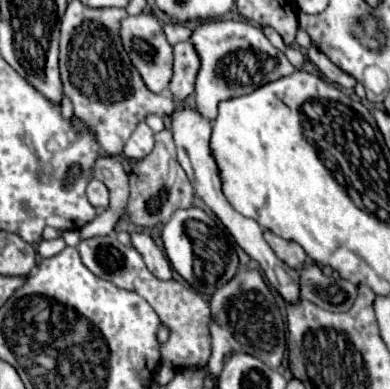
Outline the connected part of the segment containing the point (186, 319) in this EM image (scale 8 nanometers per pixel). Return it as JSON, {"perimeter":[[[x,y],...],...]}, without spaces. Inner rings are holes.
{"perimeter":[[[106,235],[106,237],[92,237],[84,239],[78,245],[80,257],[84,265],[96,273],[98,277],[104,277],[112,283],[116,283],[122,289],[136,291],[142,295],[158,313],[160,321],[170,329],[170,339],[162,345],[162,363],[174,369],[184,369],[184,367],[206,367],[210,359],[210,307],[208,301],[192,289],[186,281],[180,279],[168,279],[160,281],[154,277],[140,253],[134,247],[126,247],[118,243],[116,235]]]}

